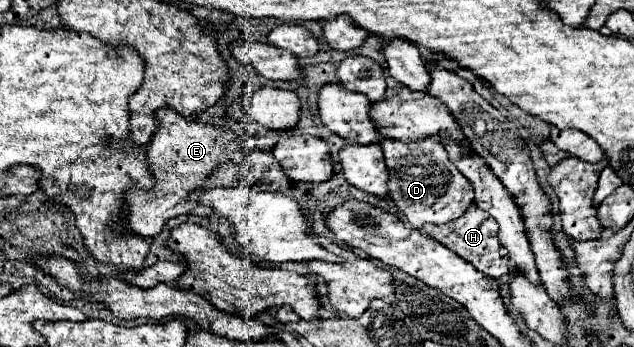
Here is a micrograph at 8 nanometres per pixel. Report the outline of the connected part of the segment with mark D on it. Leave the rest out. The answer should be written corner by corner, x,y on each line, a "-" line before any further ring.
427,137
427,141
383,139
379,145
389,169
389,199
405,215
411,227
421,229
425,223
441,225
467,211
473,201
471,183
467,183
467,179
449,161
441,141
435,141
435,137

